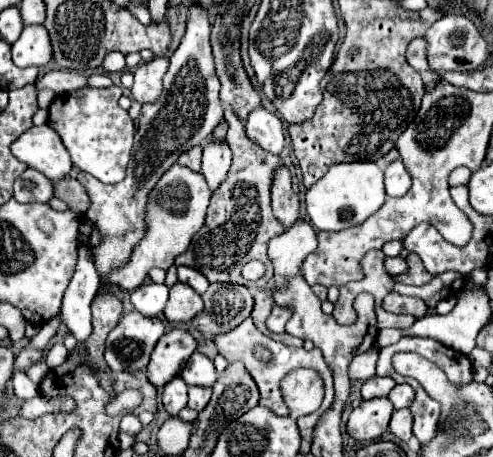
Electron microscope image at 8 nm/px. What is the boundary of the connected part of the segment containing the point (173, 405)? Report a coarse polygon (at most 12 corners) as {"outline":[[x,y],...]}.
{"outline":[[175,376],[163,388],[163,406],[177,416],[187,406],[187,384]]}

